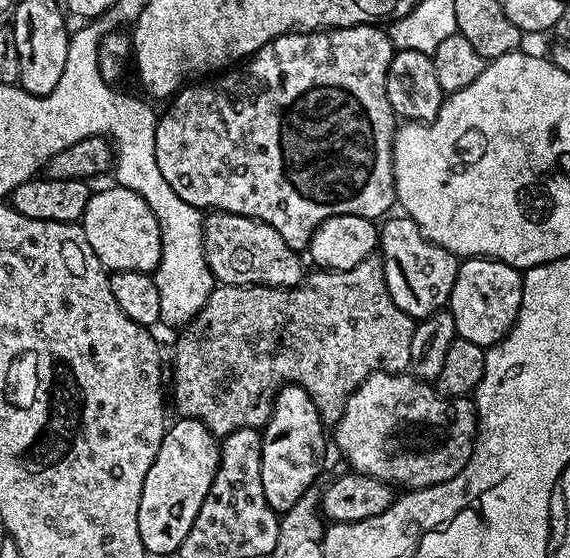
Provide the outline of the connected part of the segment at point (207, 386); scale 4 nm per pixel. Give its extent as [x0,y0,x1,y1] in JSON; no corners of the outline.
[172,255,415,438]

